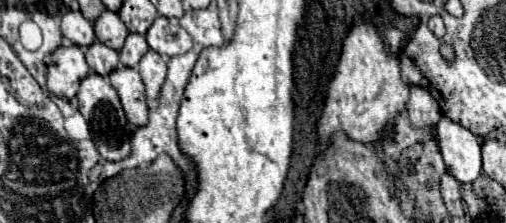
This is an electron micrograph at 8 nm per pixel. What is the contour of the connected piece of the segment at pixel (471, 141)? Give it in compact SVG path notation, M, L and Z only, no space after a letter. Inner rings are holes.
M443 114L435 133L447 173L461 183L473 183L481 175L481 141Z

